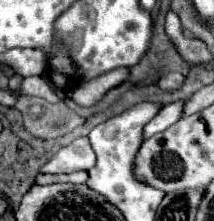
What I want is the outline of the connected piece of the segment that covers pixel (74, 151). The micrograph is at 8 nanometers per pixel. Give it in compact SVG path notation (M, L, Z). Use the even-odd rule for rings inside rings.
M80 137L70 145L62 147L50 161L46 161L40 173L74 173L74 171L88 171L94 167L96 155L90 147L88 137Z

